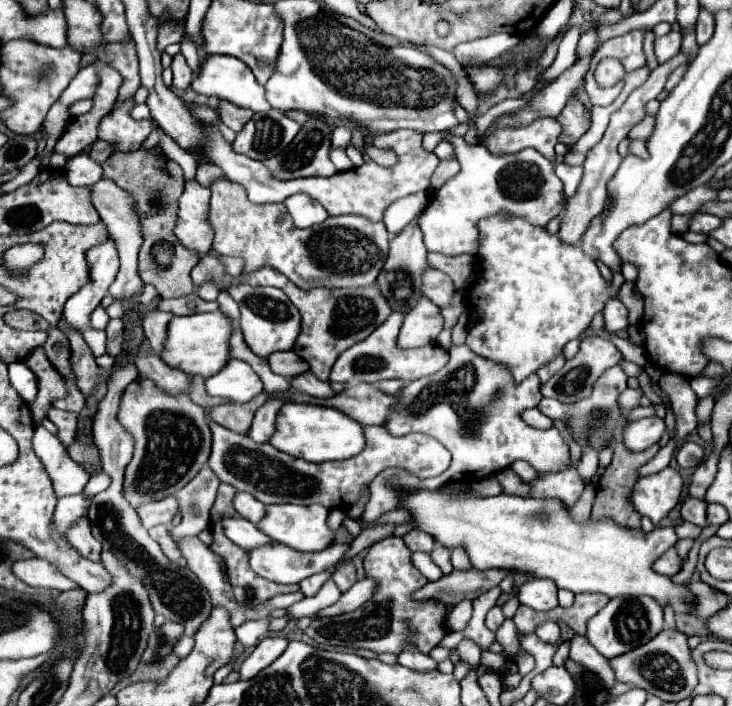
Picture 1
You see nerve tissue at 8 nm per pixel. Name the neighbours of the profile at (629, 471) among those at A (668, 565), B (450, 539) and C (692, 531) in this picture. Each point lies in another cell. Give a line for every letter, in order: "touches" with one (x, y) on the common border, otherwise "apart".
A: apart
B: touches (615, 523)
C: apart

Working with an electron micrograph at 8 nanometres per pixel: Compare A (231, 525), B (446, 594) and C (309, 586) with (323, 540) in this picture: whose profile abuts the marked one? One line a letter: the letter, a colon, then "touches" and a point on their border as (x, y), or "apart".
A: touches (263, 532)
B: apart
C: apart

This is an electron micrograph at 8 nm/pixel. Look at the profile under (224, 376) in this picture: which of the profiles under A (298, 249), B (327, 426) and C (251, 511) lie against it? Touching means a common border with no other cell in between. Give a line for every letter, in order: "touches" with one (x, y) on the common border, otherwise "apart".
A: apart
B: apart
C: apart

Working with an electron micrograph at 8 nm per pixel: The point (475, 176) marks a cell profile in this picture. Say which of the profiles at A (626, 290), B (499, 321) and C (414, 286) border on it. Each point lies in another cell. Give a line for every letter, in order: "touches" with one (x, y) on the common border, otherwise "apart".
A: apart
B: touches (503, 215)
C: touches (422, 233)

